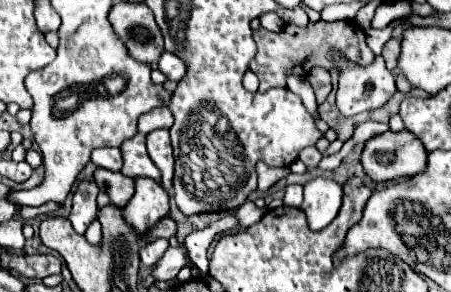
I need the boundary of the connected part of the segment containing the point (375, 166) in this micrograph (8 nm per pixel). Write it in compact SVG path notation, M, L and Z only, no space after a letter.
M402 130L402 132L384 132L384 134L374 136L366 142L360 162L362 162L364 172L374 182L390 182L390 180L416 176L416 174L424 172L424 168L428 164L428 152L420 144L420 140L416 136L412 136L410 132L406 132L406 130Z

